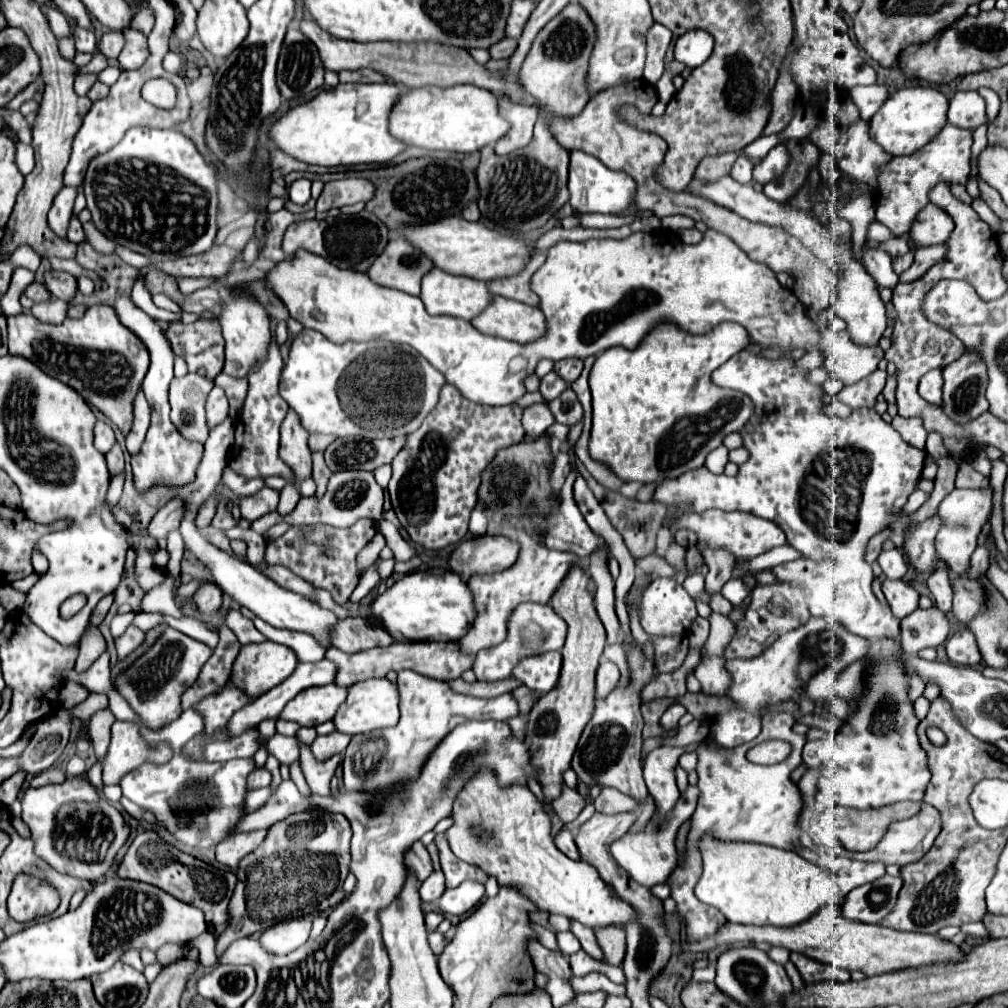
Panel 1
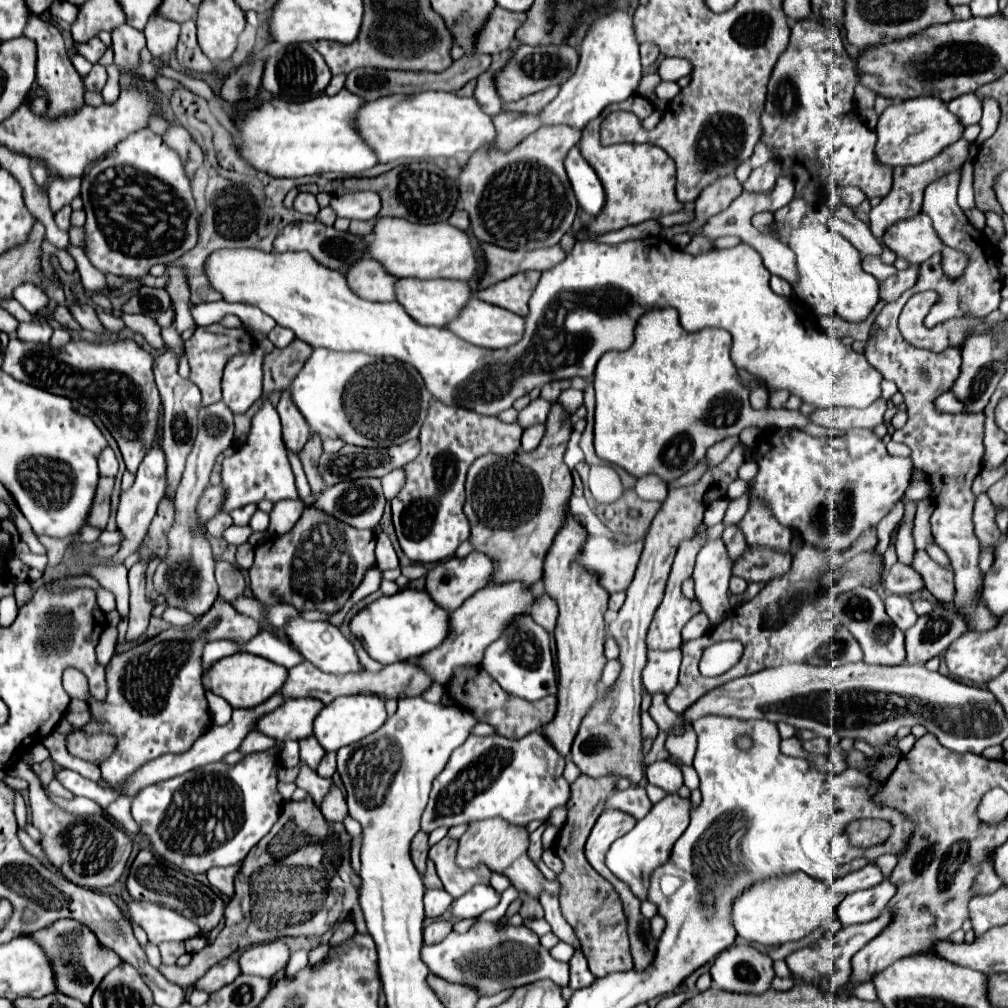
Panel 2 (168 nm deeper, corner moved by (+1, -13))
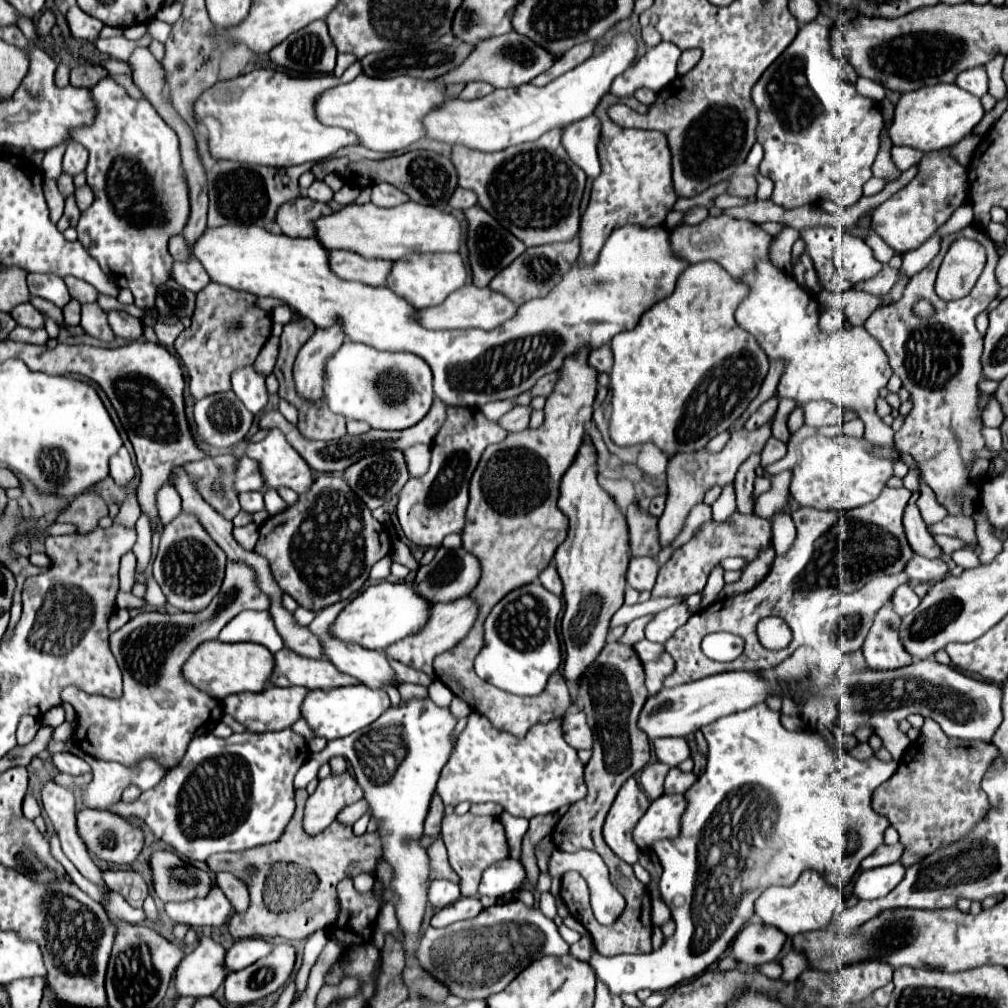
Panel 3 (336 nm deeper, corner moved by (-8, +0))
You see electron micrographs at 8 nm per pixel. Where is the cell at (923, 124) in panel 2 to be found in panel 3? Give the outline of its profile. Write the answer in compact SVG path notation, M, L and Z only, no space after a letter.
M937 83L901 95L899 103L895 105L895 117L889 135L895 145L907 145L929 153L959 143L965 135L973 131L973 127L983 119L983 115L985 109L975 95L969 95L955 83Z

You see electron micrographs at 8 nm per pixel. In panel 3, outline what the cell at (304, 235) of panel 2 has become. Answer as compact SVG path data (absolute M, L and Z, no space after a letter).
M297 197L293 203L283 203L277 211L277 225L289 237L311 237L315 235L313 221L319 215L329 215L333 209L327 203L317 203L309 197Z

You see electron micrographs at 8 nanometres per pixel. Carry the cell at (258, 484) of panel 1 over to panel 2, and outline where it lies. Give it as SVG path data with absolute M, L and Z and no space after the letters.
M246 504L246 506L240 508L240 510L232 510L230 516L232 516L232 520L234 520L236 526L248 526L254 512L256 512L256 504Z

